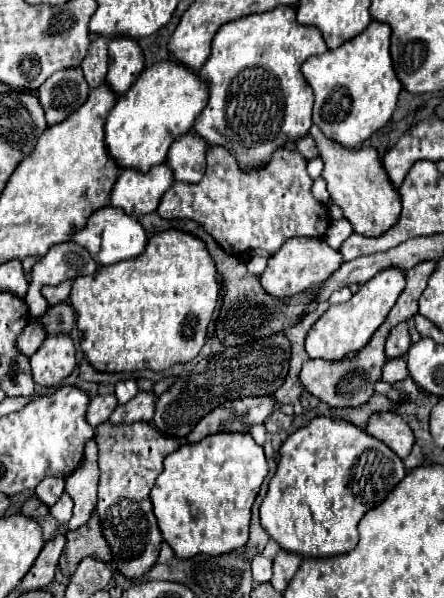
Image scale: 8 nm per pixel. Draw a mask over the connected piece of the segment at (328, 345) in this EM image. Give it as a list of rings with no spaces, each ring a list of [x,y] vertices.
[[[388,268],[380,274],[376,274],[374,278],[370,278],[368,282],[364,282],[362,288],[352,296],[350,302],[330,306],[320,316],[320,320],[310,328],[310,332],[306,336],[308,356],[310,358],[322,358],[322,360],[328,360],[328,362],[338,362],[346,354],[362,350],[370,342],[370,338],[378,330],[378,326],[386,320],[396,298],[404,290],[404,284],[406,284],[404,282],[404,270]]]

